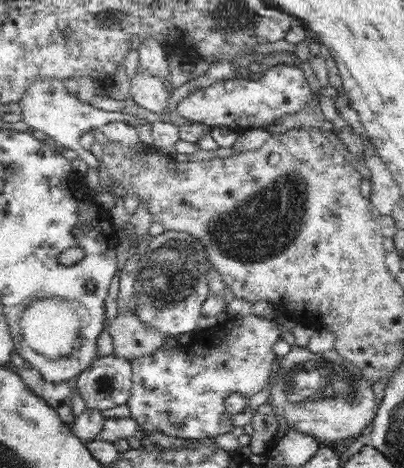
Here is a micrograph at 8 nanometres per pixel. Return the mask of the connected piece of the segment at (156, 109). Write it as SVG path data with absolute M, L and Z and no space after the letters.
M139 64L138 71L131 80L131 100L141 108L157 114L163 112L167 106L169 93L162 78L147 71L144 65Z

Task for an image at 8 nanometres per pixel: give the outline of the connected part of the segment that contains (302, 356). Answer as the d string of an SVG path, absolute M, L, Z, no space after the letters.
M298 340L292 344L291 351L282 359L282 368L271 390L270 399L277 410L277 415L285 415L287 424L295 424L302 432L316 437L319 444L325 441L334 444L346 438L358 438L368 426L372 426L379 409L376 394L372 389L374 380L370 380L351 360L346 360L336 349L312 352L308 346L300 345Z

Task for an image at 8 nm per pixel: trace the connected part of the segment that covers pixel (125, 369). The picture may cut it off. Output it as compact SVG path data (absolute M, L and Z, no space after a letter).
M108 355L94 359L93 363L79 376L77 390L90 408L110 410L114 406L127 404L132 396L133 361Z

